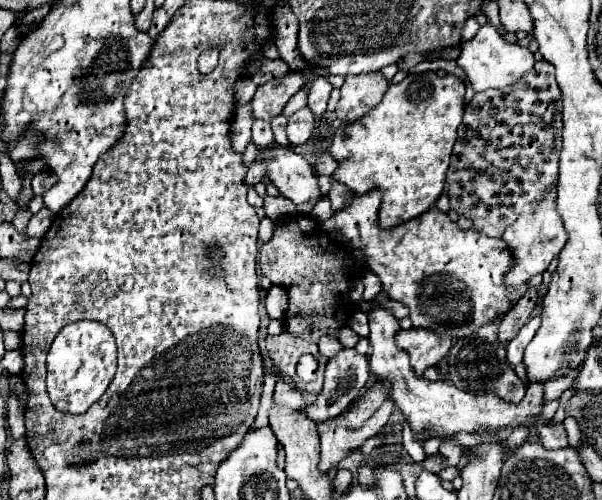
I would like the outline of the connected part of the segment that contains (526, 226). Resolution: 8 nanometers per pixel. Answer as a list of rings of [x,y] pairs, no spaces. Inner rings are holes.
[[[550,190],[548,194],[544,194],[544,198],[536,206],[524,210],[516,218],[516,222],[506,228],[502,238],[508,242],[508,246],[512,248],[514,256],[516,256],[516,266],[506,276],[508,288],[516,288],[516,286],[528,282],[532,276],[542,274],[548,268],[548,264],[552,262],[552,258],[556,258],[560,254],[560,250],[564,248],[564,244],[568,240],[562,216],[556,210],[556,190]]]

